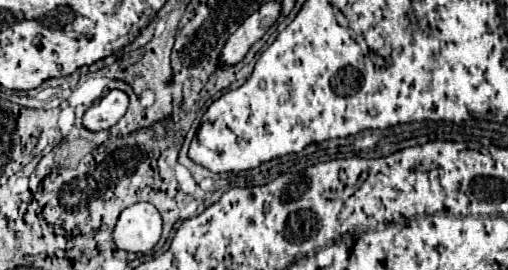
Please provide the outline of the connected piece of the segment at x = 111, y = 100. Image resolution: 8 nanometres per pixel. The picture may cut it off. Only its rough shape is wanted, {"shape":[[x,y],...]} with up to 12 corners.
{"shape":[[110,90],[84,114],[88,130],[112,128],[128,108],[122,90]]}

